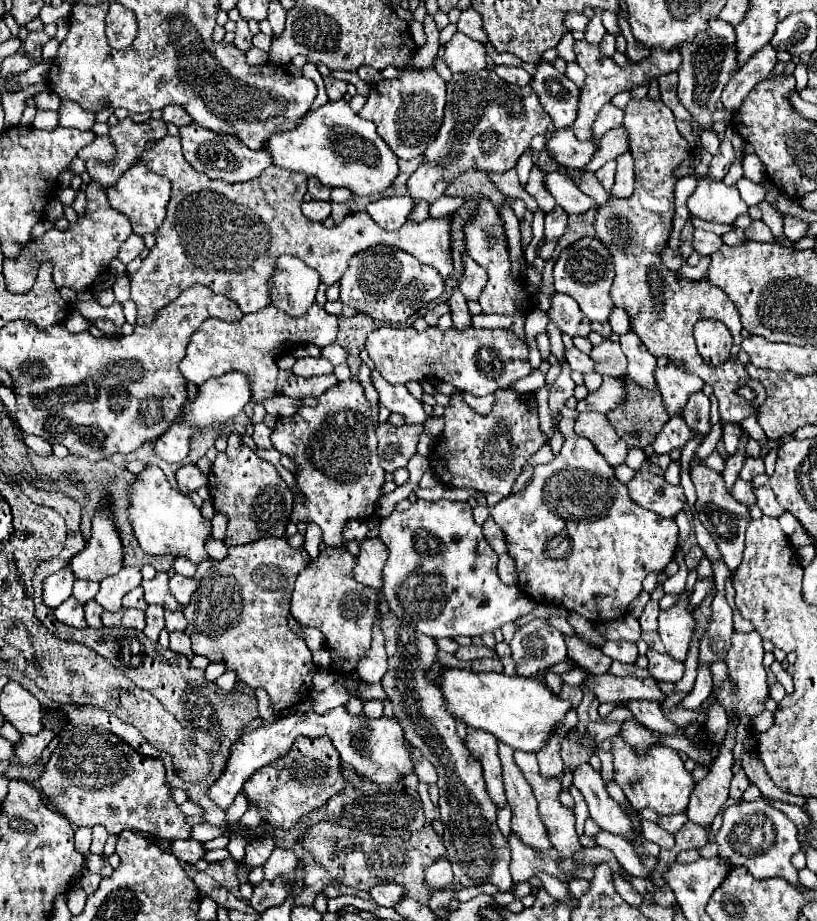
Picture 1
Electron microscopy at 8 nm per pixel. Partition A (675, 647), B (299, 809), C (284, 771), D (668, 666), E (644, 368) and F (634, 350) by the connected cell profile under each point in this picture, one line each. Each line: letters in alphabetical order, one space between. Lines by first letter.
A
B C
D
E F

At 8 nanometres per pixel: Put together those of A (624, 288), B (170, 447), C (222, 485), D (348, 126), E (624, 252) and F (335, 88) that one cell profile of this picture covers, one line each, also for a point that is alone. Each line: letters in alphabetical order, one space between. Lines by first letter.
A E
B
C
D
F

